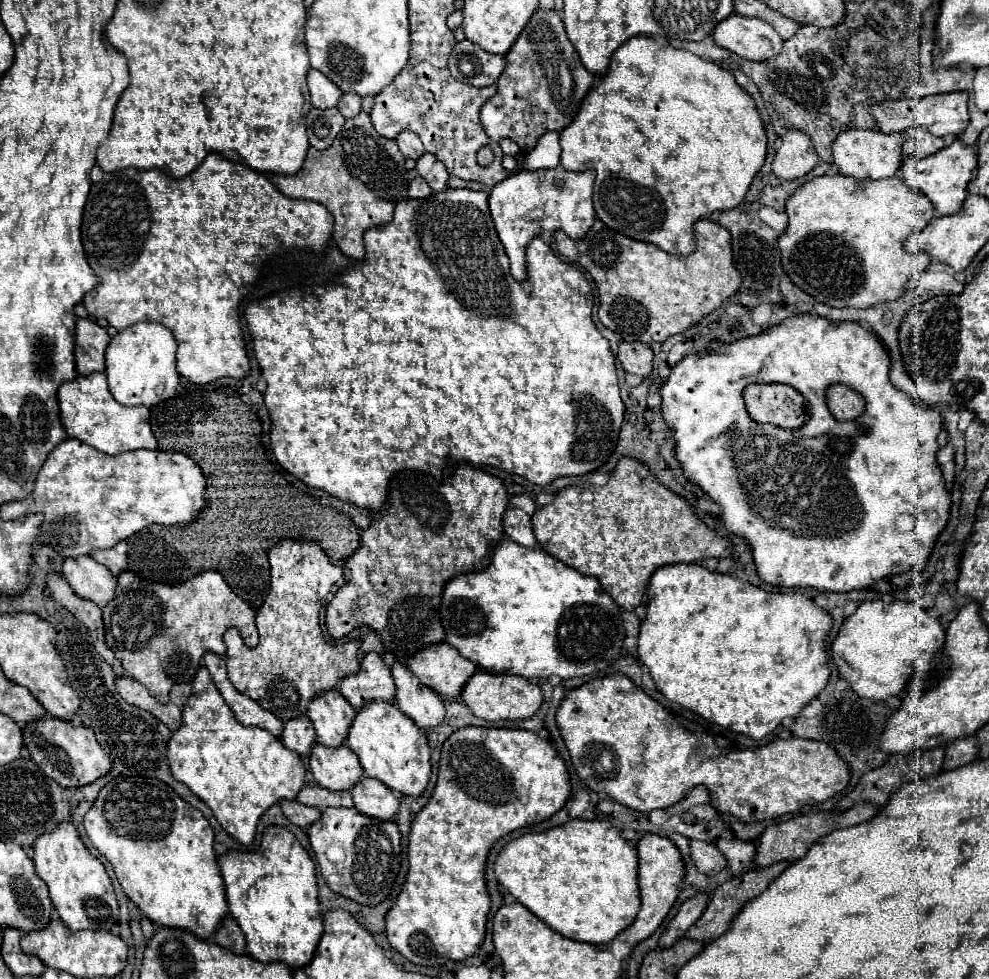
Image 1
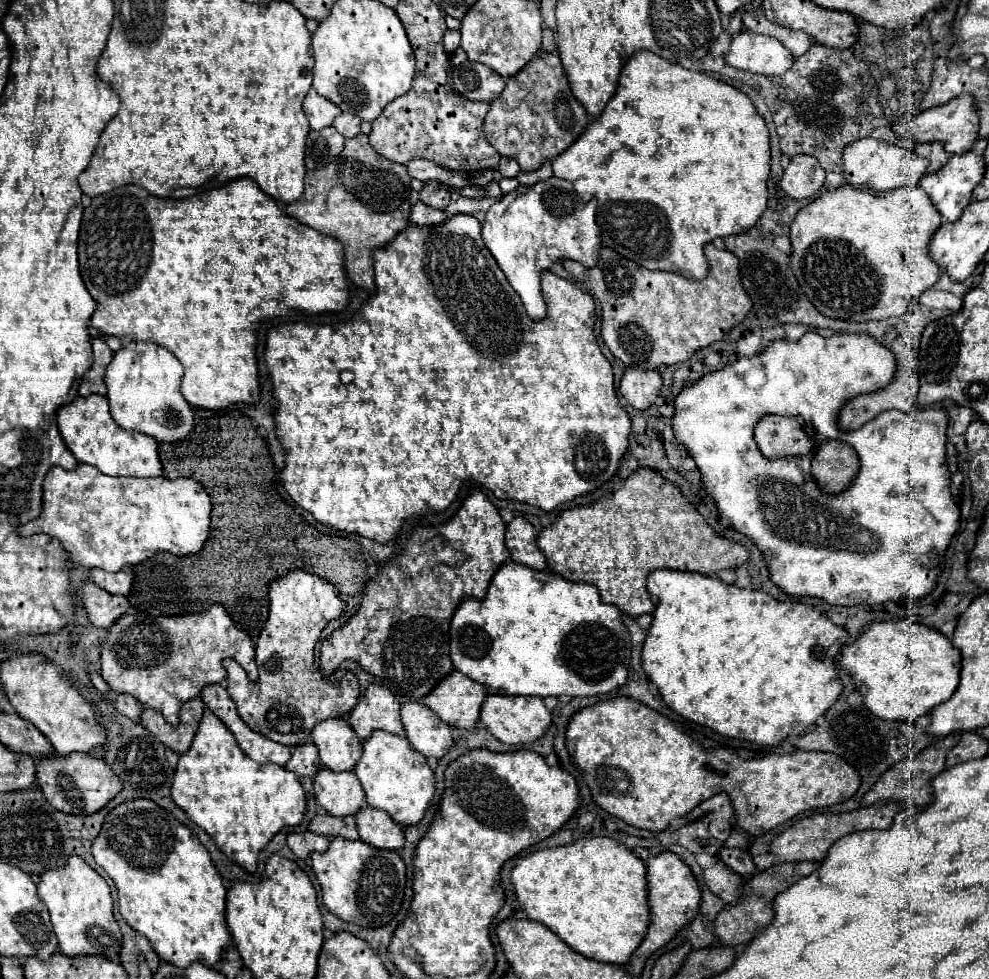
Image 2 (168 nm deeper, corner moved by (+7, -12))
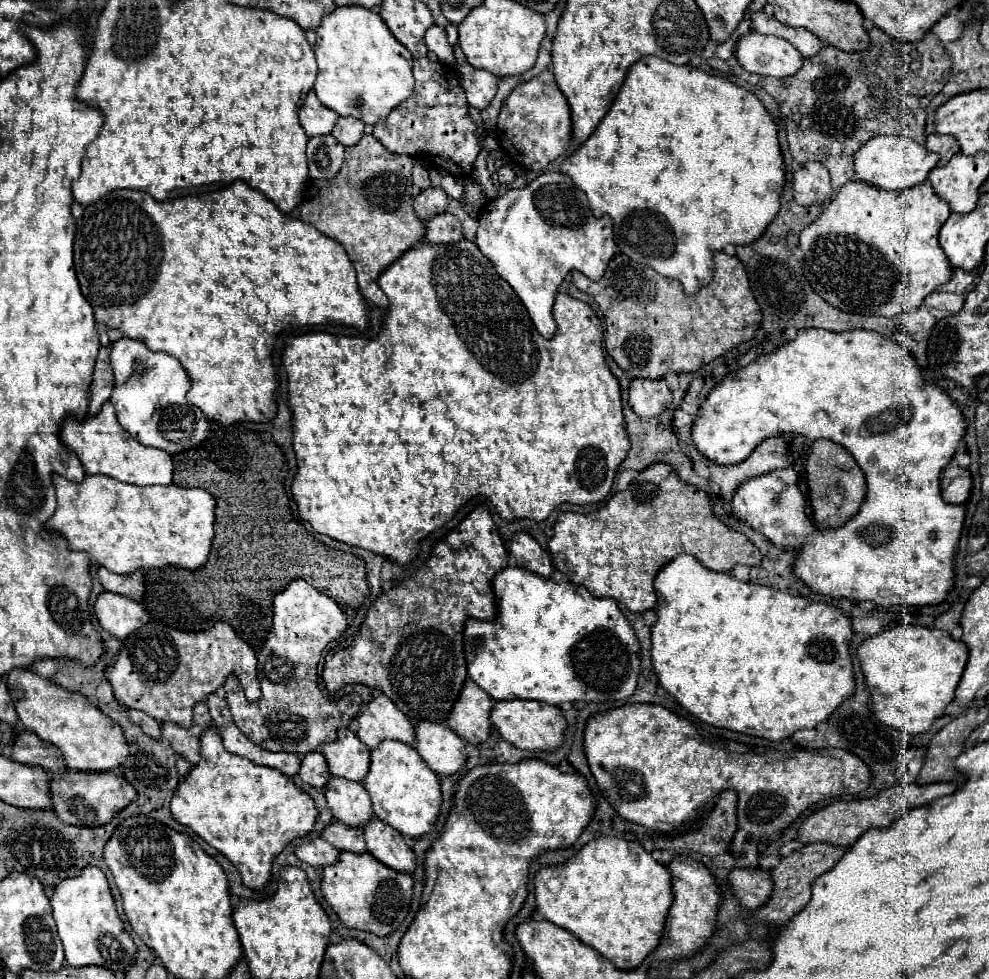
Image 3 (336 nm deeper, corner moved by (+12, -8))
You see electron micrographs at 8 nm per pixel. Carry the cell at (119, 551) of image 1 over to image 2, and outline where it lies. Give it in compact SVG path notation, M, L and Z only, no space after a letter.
M125 567L125 571L117 573L107 573L101 569L91 569L91 581L99 587L103 587L109 593L115 595L129 595L131 593L131 583L133 583L133 569Z

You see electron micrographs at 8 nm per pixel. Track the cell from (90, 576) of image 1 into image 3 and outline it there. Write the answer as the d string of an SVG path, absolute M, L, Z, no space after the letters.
M110 591L98 595L94 611L102 629L106 629L118 639L126 639L130 633L134 633L148 621L148 613L140 603Z

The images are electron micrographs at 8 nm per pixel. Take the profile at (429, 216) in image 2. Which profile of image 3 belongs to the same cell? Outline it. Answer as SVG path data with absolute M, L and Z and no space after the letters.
M444 211L426 221L426 239L430 243L456 243L462 239L458 217Z

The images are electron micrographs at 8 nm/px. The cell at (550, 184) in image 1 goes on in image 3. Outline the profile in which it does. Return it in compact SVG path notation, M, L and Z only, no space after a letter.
M552 171L552 173L542 173L542 175L536 177L530 185L526 185L526 187L522 187L522 189L508 189L504 195L500 195L500 197L488 201L488 203L484 205L484 209L480 211L478 221L480 221L480 227L478 227L478 235L476 235L476 245L478 245L480 251L490 259L490 263L496 267L498 275L500 275L502 279L506 279L506 281L510 283L510 287L516 291L516 295L522 299L522 303L524 303L524 307L526 307L526 311L528 311L528 315L530 315L534 327L538 329L538 333L540 333L542 337L552 337L554 331L556 331L556 323L554 323L554 317L552 317L552 303L554 303L554 295L556 295L560 283L564 281L564 277L566 277L572 269L578 269L578 271L584 273L588 279L598 281L598 279L604 275L604 269L606 269L608 261L616 255L616 243L614 243L610 219L608 219L608 217L594 217L594 215L590 213L590 209L588 209L586 195L574 187L574 183L572 183L570 177L566 177L566 175L562 175L562 173L556 173L556 171Z

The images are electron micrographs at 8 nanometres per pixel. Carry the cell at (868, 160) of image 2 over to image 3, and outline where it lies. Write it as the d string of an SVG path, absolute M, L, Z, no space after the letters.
M874 137L870 139L860 151L856 151L854 159L854 179L864 181L868 185L874 185L878 189L910 189L914 185L920 185L926 181L928 173L936 167L940 155L930 153L924 149L924 145L916 143L914 139L908 137Z

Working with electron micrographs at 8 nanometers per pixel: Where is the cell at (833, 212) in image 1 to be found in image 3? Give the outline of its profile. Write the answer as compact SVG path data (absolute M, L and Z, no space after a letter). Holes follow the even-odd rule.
M848 181L838 193L836 197L824 207L820 209L820 215L816 217L816 221L812 221L810 225L806 225L800 233L800 249L804 253L804 275L808 279L808 283L812 285L814 291L820 293L820 297L824 301L828 301L832 307L836 309L842 309L842 311L848 311L848 313L860 313L860 315L882 315L882 317L894 317L894 315L900 315L904 311L910 311L910 309L916 309L922 305L924 297L934 291L936 287L940 287L942 283L946 283L950 277L952 277L952 267L944 255L944 251L940 249L938 245L938 231L940 227L944 225L944 221L948 219L950 215L950 207L946 203L942 203L936 195L934 195L934 189L928 181L912 187L912 189L902 189L902 191L886 191L886 189L878 189L874 185L868 185L868 183L862 183L862 181ZM816 245L818 245L818 251L816 251ZM890 271L896 271L894 279L892 277L886 277Z

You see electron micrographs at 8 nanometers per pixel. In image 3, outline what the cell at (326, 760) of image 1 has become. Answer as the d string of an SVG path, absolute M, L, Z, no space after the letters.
M330 777L324 787L324 795L334 819L348 827L360 827L374 817L372 801L368 799L362 783Z

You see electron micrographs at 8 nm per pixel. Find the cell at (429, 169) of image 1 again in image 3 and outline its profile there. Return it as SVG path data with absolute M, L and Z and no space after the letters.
M430 187L420 191L420 195L414 199L414 211L416 215L426 221L436 213L444 213L448 205L448 195L440 187Z

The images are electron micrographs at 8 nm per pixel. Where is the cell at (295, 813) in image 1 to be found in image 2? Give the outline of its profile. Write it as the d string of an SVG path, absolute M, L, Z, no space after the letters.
M311 831L291 833L287 837L287 845L299 859L309 859L313 851L325 853L329 849L329 839L325 839L325 835L313 835Z

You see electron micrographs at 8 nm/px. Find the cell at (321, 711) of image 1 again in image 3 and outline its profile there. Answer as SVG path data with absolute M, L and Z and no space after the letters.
M340 729L336 739L322 745L328 769L336 777L350 781L362 781L370 765L370 749L350 729Z

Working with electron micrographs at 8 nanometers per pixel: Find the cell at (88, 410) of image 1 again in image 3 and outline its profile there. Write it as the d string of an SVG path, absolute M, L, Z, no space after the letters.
M110 401L104 403L102 411L94 417L86 415L84 419L76 419L76 417L66 419L62 425L60 437L78 455L88 475L102 473L134 485L170 485L172 483L172 455L166 451L136 443L136 439L132 439L128 431L124 431L120 423L116 423L116 413Z

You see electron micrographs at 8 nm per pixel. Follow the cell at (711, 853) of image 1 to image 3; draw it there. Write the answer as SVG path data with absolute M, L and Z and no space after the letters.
M732 869L728 873L728 885L738 903L746 909L764 905L772 893L770 875L764 869Z

